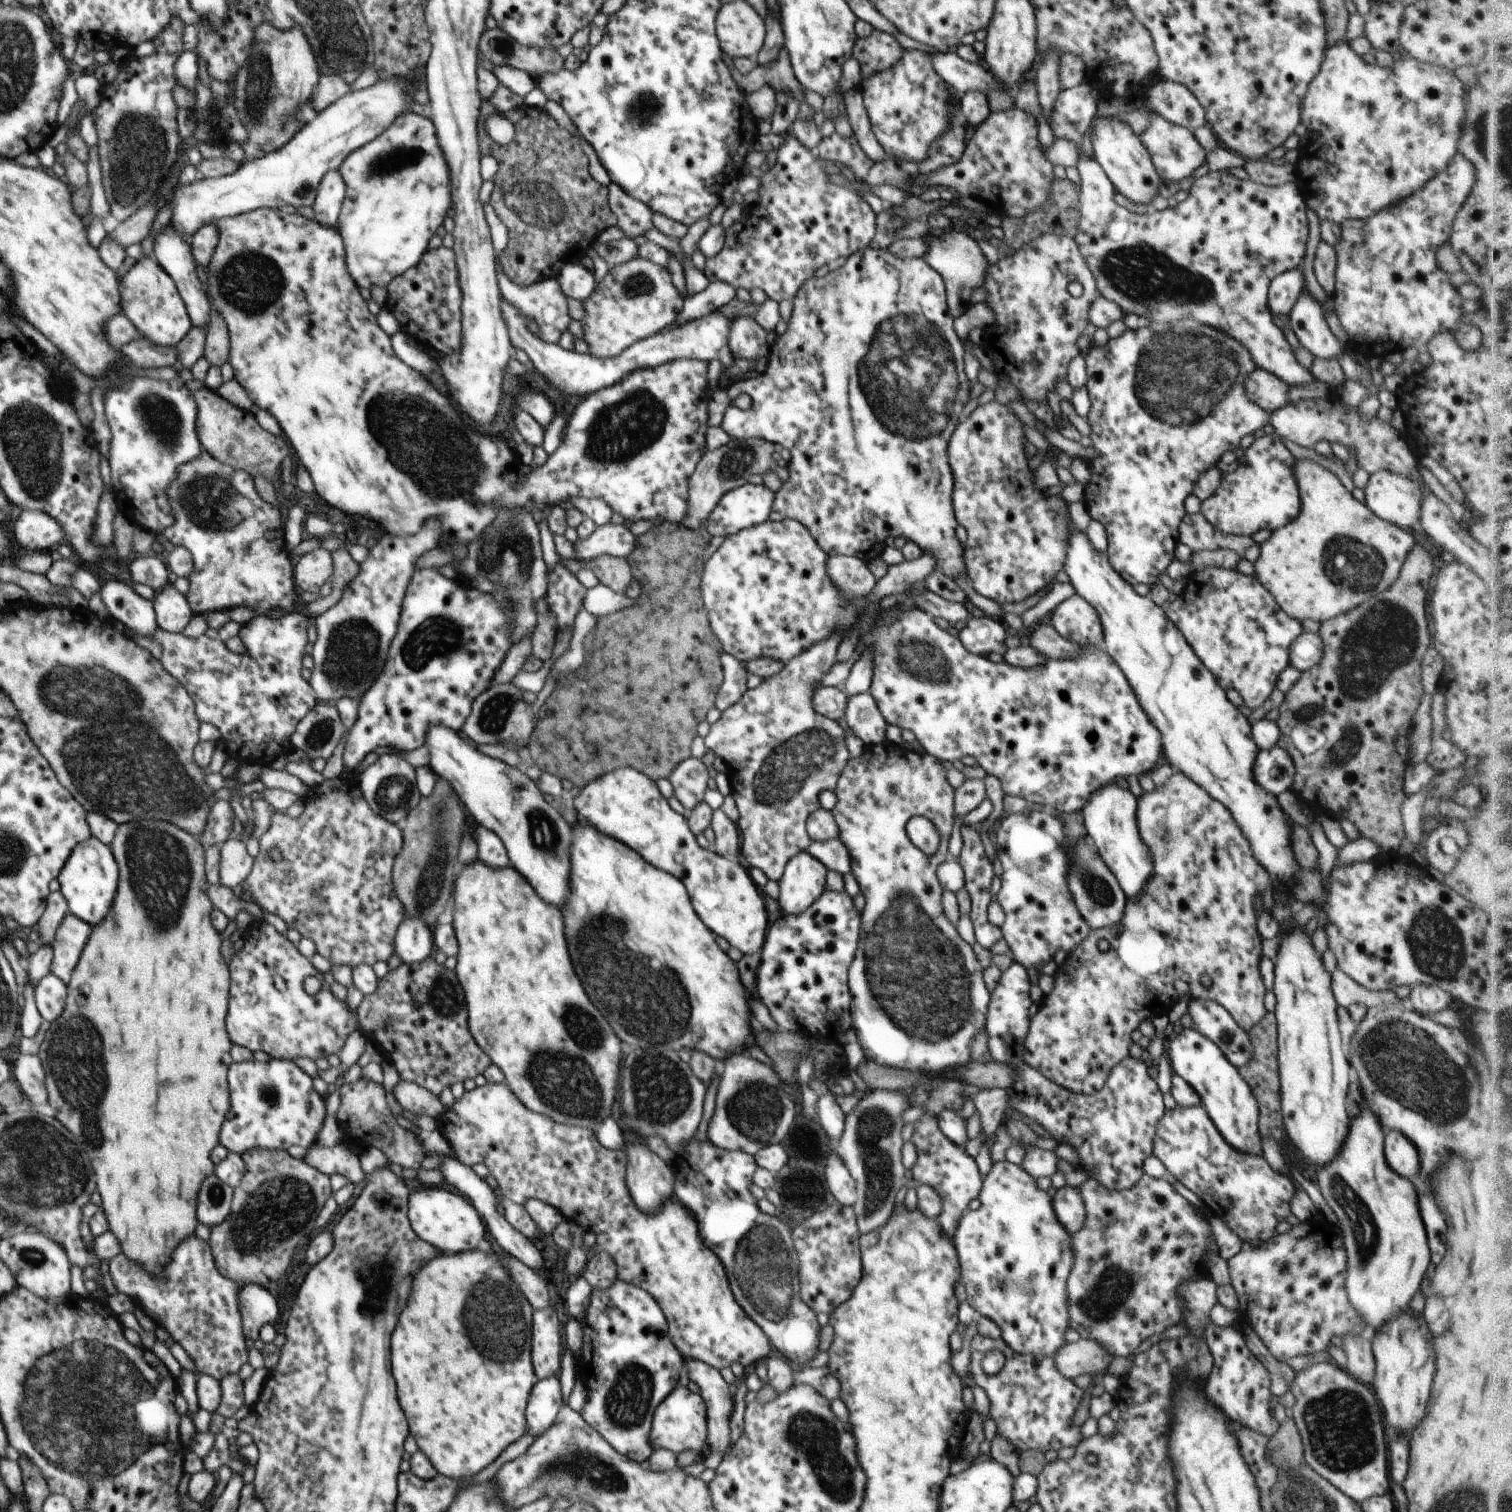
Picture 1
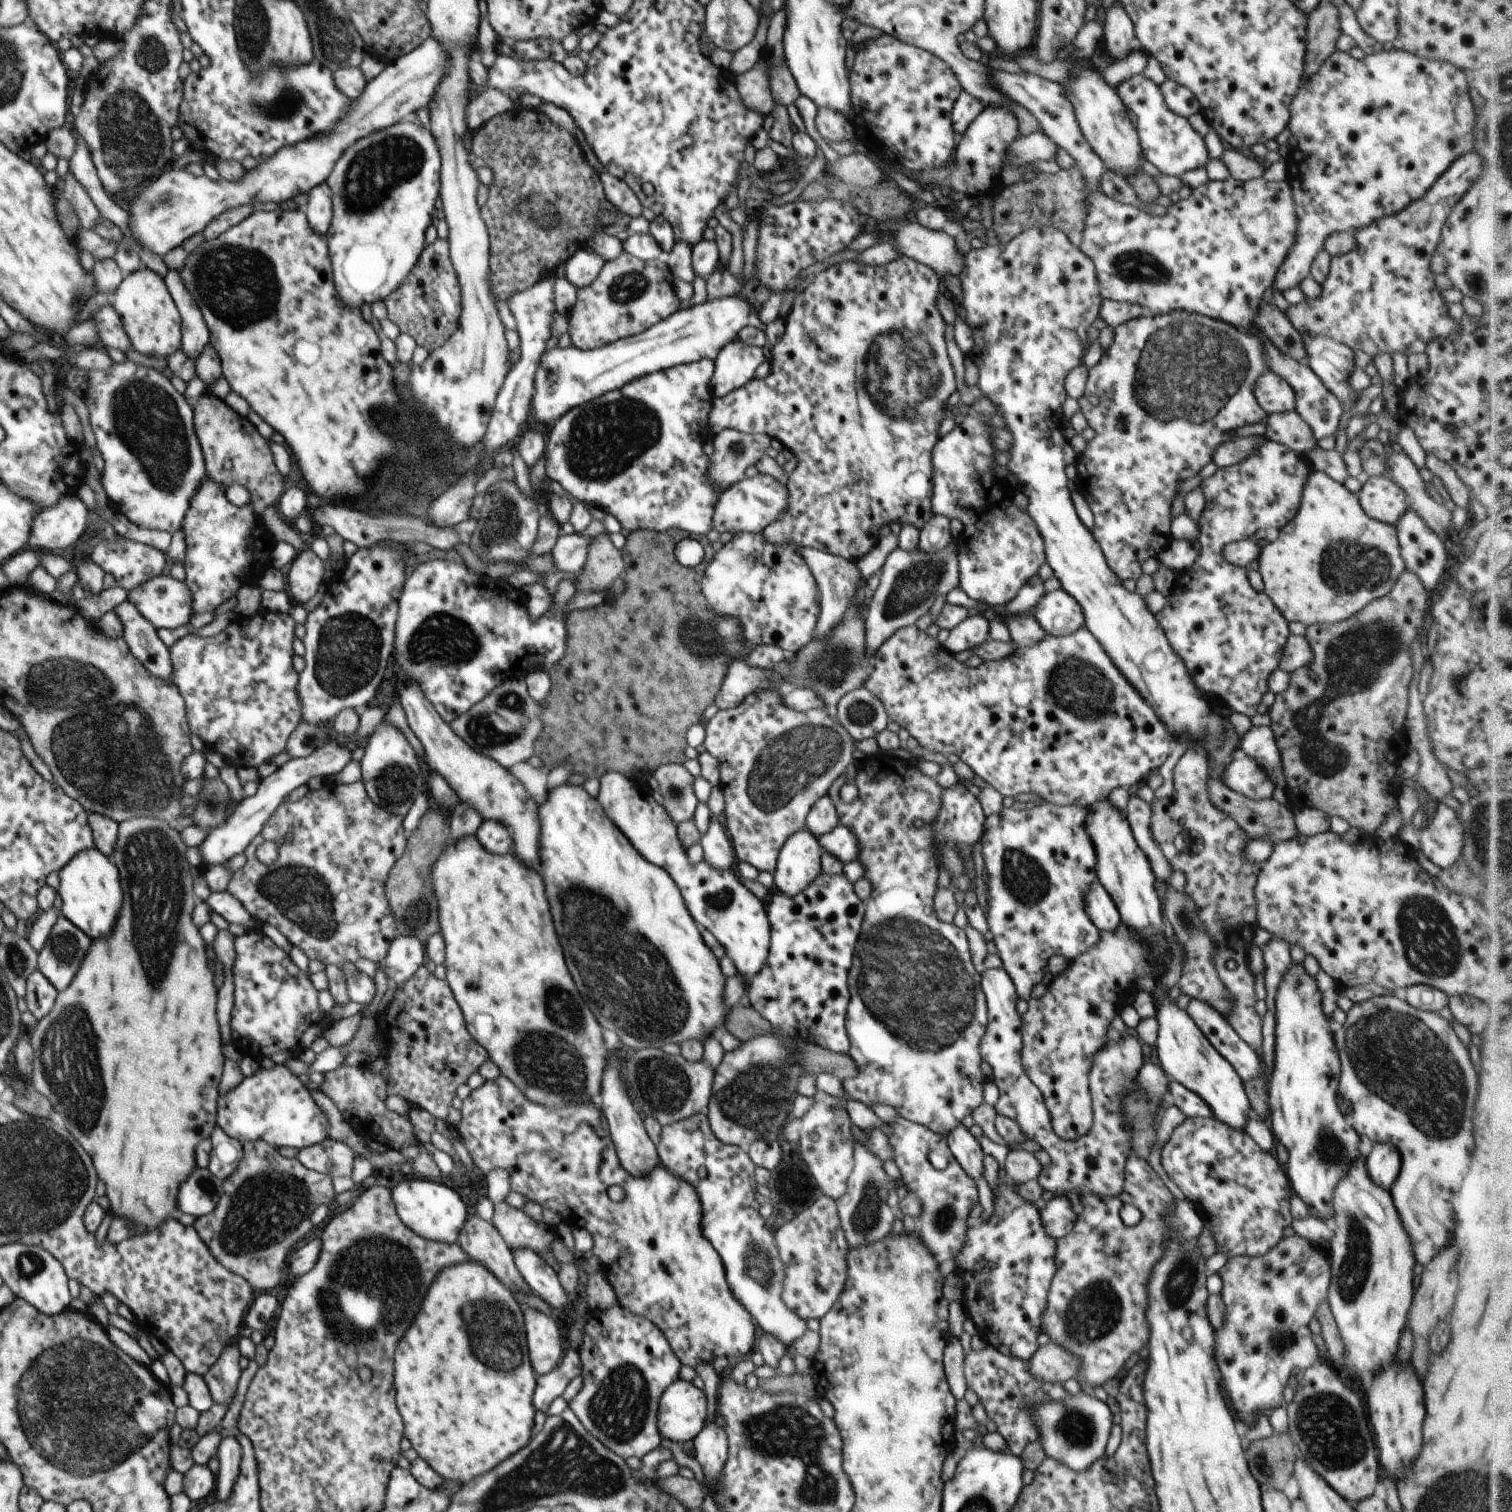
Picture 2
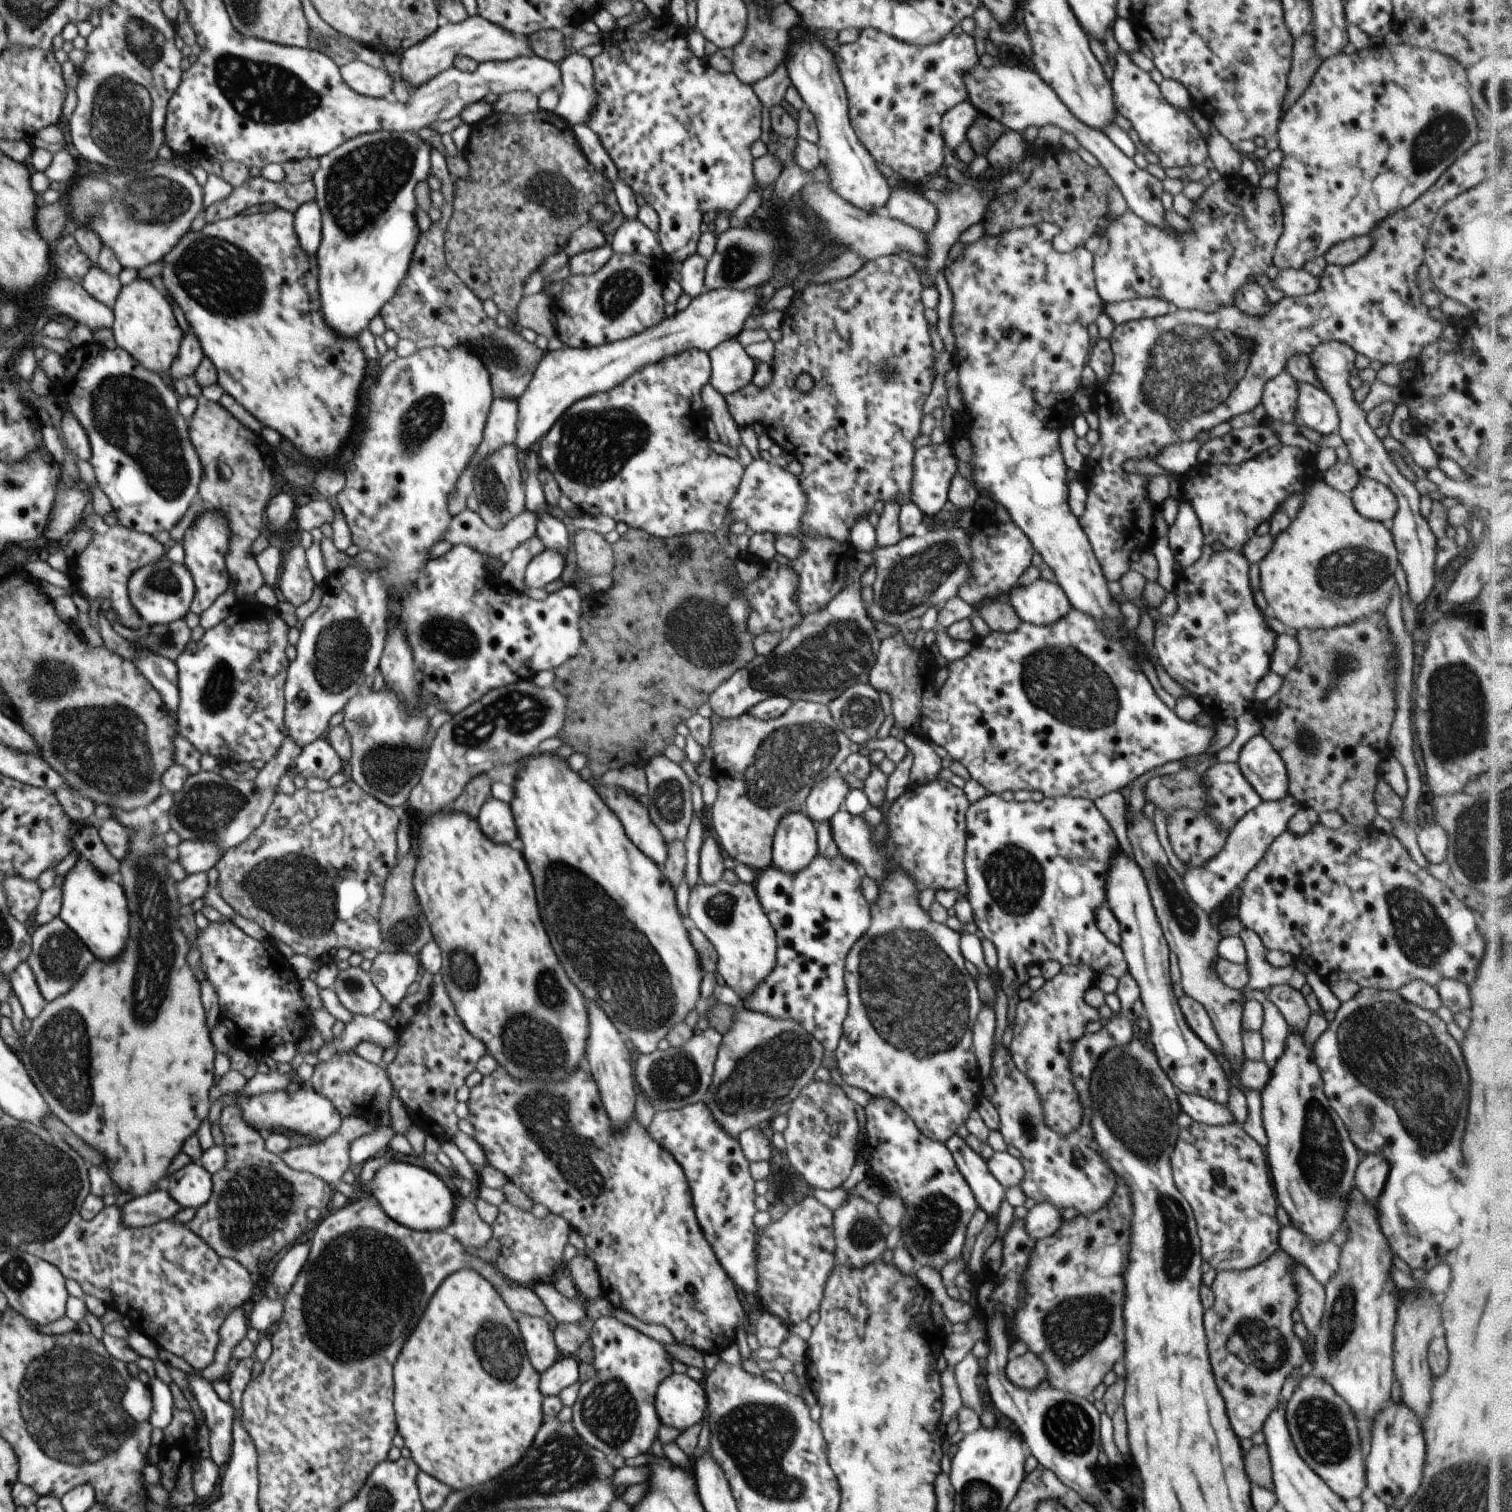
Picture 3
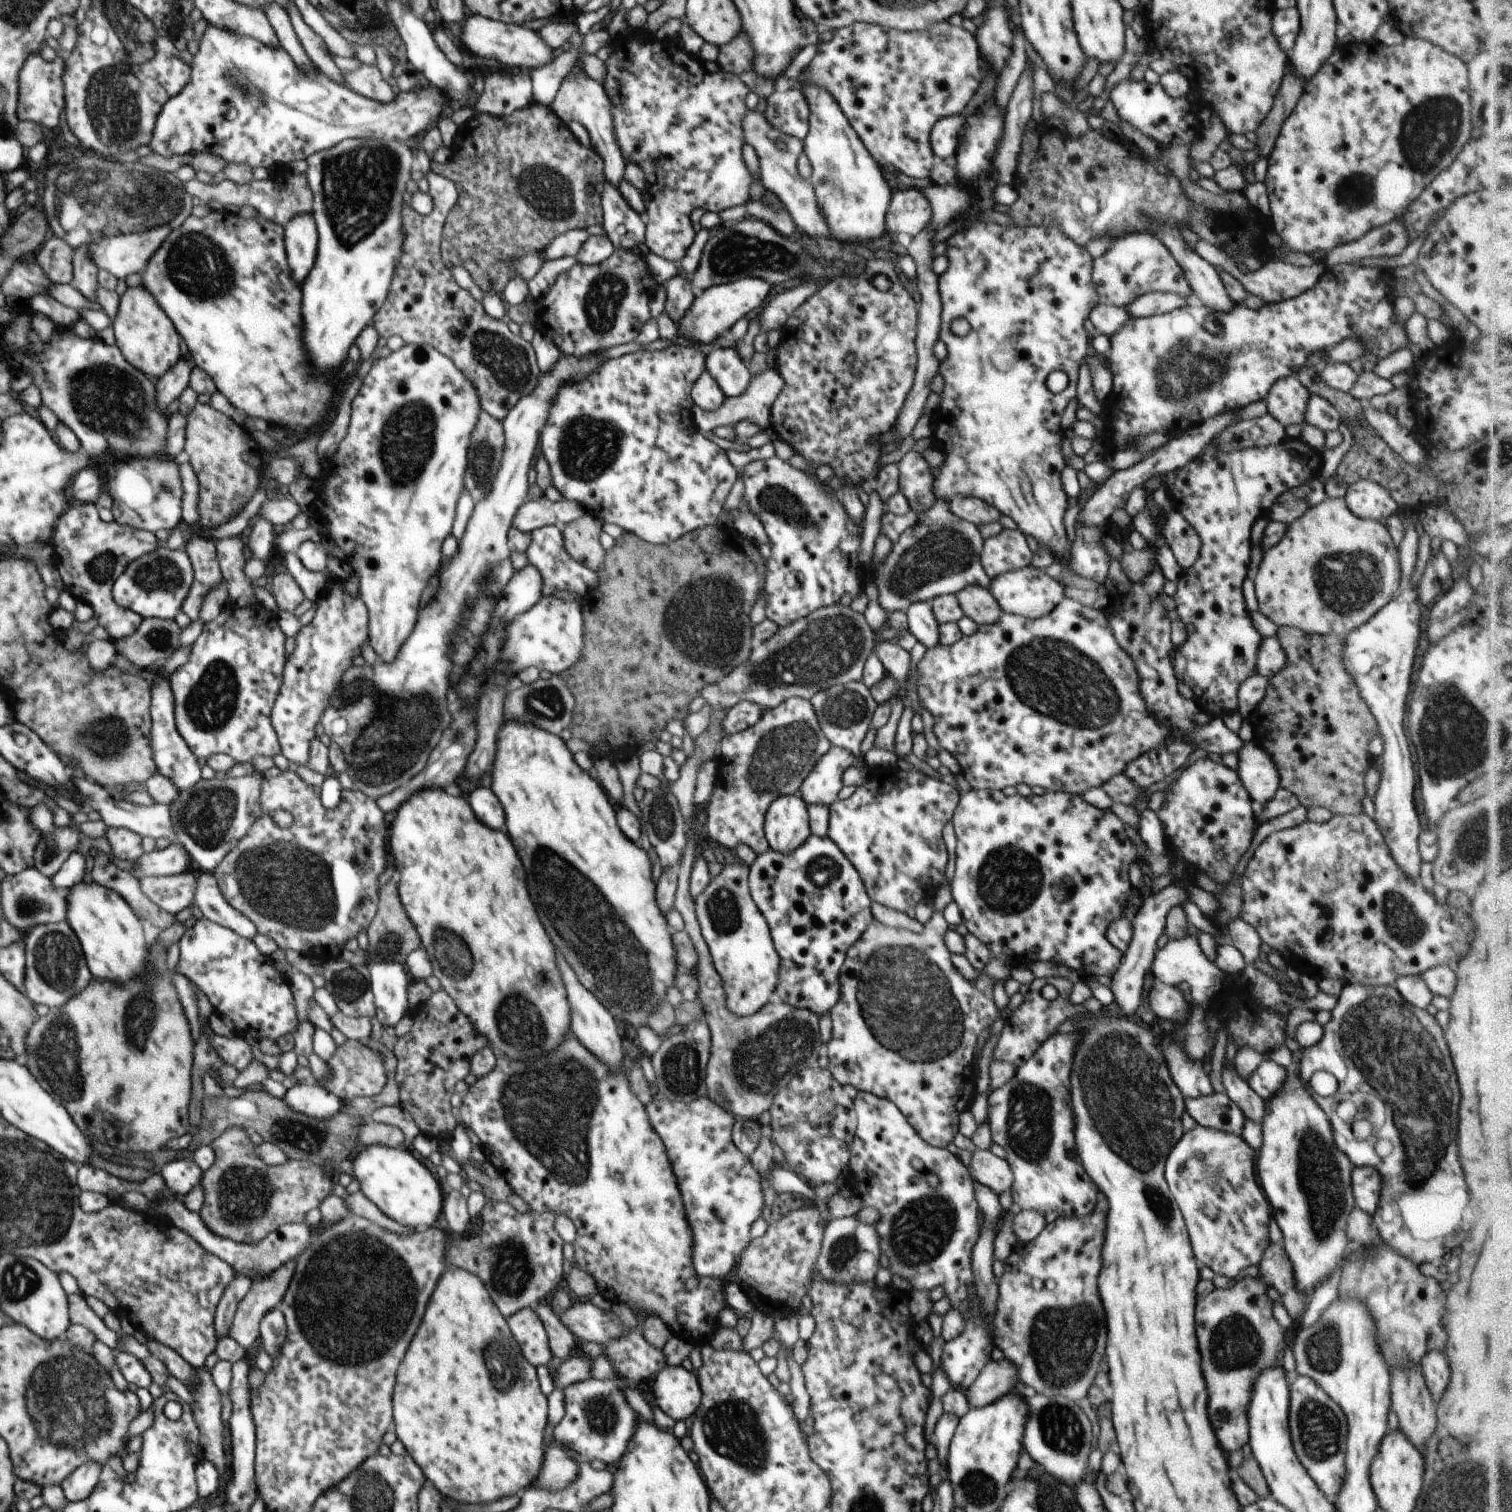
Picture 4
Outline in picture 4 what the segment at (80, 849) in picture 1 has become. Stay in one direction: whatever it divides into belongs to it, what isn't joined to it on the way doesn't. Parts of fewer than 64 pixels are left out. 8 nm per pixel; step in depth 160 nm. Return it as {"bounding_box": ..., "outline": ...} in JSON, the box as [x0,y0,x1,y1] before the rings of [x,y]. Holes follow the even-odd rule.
{"bounding_box":[65,880,149,982],"outline":[[[84,880],[68,890],[69,893],[65,896],[68,900],[66,922],[81,942],[93,978],[126,982],[145,973],[149,953],[144,941],[144,931],[140,919],[124,897],[101,884],[87,883]]]}

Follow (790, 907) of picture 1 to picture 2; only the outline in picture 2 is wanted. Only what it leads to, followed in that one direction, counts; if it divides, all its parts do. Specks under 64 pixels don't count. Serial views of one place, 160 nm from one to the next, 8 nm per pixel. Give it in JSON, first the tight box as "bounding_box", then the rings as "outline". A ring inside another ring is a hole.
{"bounding_box":[774,829,821,897],"outline":[[[804,829],[791,835],[780,849],[776,870],[774,890],[789,897],[800,894],[821,874],[821,856],[817,838]]]}

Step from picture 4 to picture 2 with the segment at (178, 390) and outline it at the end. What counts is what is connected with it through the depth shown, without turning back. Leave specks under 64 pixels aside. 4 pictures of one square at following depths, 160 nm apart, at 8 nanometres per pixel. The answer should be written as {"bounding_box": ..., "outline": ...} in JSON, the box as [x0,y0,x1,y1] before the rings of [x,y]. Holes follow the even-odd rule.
{"bounding_box":[164,269,210,360],"outline":[[[167,269],[164,275],[166,286],[182,316],[182,349],[196,360],[209,343],[210,331],[197,302],[192,298],[185,282],[176,269]]]}

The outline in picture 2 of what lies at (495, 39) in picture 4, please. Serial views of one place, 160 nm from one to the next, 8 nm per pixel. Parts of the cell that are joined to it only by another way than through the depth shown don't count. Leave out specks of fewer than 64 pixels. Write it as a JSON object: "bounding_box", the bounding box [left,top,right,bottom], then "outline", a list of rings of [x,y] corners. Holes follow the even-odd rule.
{"bounding_box":[128,37,449,257],"outline":[[[428,37],[412,52],[396,57],[395,62],[386,62],[385,69],[378,76],[368,78],[363,93],[350,99],[343,117],[329,133],[285,146],[266,161],[260,161],[254,168],[246,170],[237,181],[212,180],[206,175],[192,176],[183,168],[170,168],[156,181],[149,182],[144,190],[139,190],[140,196],[128,211],[133,235],[141,245],[164,257],[186,238],[202,232],[211,220],[227,210],[242,205],[262,206],[266,202],[280,204],[302,193],[309,193],[327,180],[335,162],[353,142],[399,123],[418,108],[428,107],[448,65],[449,56],[444,47],[434,37]]]}

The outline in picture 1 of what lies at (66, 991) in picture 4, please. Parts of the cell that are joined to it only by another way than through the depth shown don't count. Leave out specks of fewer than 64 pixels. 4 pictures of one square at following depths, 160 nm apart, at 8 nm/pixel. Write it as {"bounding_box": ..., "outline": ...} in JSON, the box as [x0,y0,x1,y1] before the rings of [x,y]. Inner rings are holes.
{"bounding_box":[51,913,92,985],"outline":[[[68,913],[59,925],[51,946],[51,974],[60,978],[66,985],[70,983],[91,933],[92,927],[71,913]]]}

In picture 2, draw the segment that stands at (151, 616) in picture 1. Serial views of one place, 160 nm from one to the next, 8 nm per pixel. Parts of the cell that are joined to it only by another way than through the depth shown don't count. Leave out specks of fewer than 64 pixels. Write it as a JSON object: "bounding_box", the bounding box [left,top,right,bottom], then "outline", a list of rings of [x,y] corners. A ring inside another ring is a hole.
{"bounding_box":[114,599,172,678],"outline":[[[126,599],[116,606],[114,612],[122,622],[123,637],[132,654],[158,678],[172,678],[170,648],[158,637],[157,628],[144,618],[139,607]]]}

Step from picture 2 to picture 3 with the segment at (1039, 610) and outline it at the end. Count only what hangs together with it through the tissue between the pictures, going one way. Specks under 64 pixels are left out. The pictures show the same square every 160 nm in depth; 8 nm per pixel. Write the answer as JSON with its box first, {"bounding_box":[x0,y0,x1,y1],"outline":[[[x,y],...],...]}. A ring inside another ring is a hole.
{"bounding_box":[1005,579,1072,626],"outline":[[[1038,579],[1032,584],[1016,586],[1005,598],[1023,622],[1046,626],[1064,618],[1072,608],[1058,583]]]}

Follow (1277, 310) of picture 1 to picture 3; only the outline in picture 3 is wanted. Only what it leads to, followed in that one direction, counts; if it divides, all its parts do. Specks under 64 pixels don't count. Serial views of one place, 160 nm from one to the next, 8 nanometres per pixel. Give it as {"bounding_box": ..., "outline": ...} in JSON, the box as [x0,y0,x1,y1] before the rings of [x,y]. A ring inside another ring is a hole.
{"bounding_box":[1273,43,1480,271],"outline":[[[1402,43],[1399,45],[1375,45],[1368,49],[1361,49],[1354,54],[1338,53],[1322,61],[1318,70],[1311,78],[1309,87],[1301,97],[1284,112],[1278,125],[1276,136],[1279,148],[1284,154],[1282,164],[1278,169],[1279,181],[1276,186],[1283,208],[1283,233],[1278,239],[1274,251],[1273,264],[1279,271],[1294,269],[1299,271],[1310,259],[1322,257],[1332,245],[1339,242],[1368,235],[1373,228],[1385,217],[1411,205],[1419,196],[1422,196],[1444,174],[1445,170],[1461,154],[1471,150],[1480,140],[1478,126],[1474,118],[1475,106],[1469,95],[1469,82],[1466,80],[1467,69],[1456,59],[1438,51],[1421,49]]]}

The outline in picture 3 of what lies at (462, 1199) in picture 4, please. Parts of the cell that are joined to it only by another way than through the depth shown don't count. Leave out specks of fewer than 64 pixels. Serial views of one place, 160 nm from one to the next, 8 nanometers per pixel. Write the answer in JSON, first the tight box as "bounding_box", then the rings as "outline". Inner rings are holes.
{"bounding_box":[445,1198,493,1250],"outline":[[[466,1198],[455,1208],[452,1222],[445,1231],[461,1242],[465,1249],[481,1250],[493,1235],[492,1227],[482,1221],[475,1204]]]}

